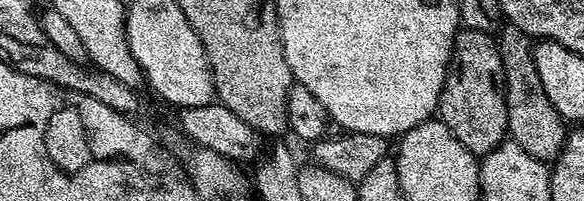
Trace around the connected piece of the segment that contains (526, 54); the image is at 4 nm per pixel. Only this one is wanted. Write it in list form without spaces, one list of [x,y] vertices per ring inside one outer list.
[[[511,25],[501,26],[498,32],[500,56],[504,66],[504,96],[508,110],[508,135],[511,142],[522,145],[530,157],[545,161],[554,161],[564,148],[566,120],[550,105],[550,97],[546,97],[546,89],[542,89],[542,81],[538,81],[538,68],[534,66],[532,52],[534,40],[522,29]]]

